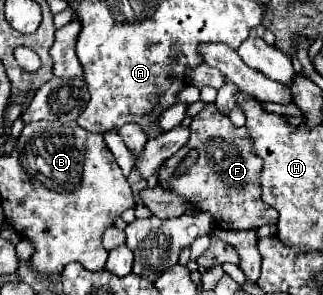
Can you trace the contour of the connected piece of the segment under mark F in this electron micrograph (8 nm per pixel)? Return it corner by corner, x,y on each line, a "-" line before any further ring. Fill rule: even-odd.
209,103
199,115
193,117
189,143
165,161
165,167
159,175
159,185
181,193
189,199
189,203
195,203
197,209
211,213
217,227
221,229
259,229
263,225
277,223
277,209
269,207
259,197
261,169
263,163
251,149
251,137
247,137
247,129
235,127
227,115
223,115
213,103
-
191,149
197,151
197,161
191,165
191,169
187,169
187,173
183,173
181,177
173,177
177,165
189,155

